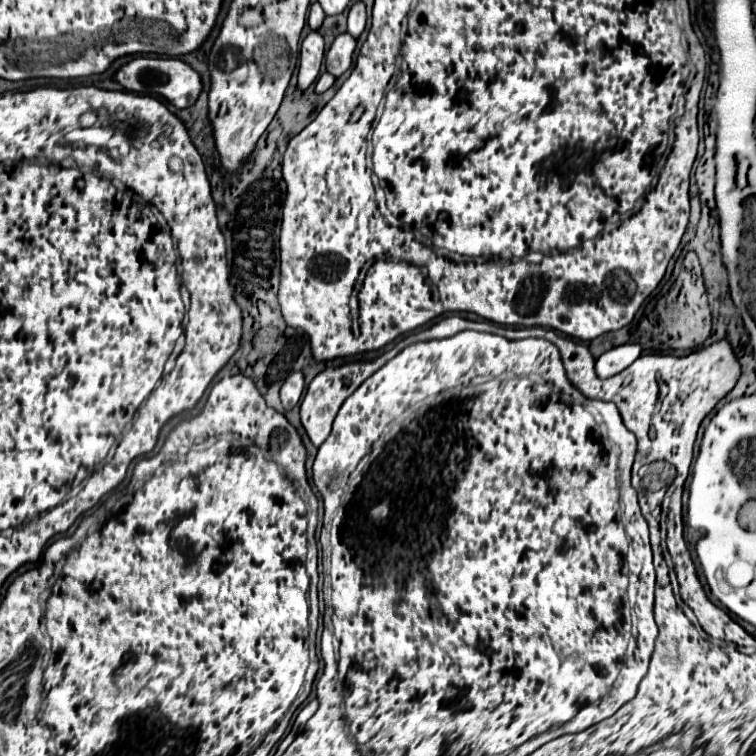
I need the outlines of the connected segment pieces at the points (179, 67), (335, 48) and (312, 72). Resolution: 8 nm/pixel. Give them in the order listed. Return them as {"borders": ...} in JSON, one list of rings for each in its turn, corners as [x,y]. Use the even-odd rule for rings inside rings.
{"borders":[[[[136,57],[130,63],[126,63],[124,67],[120,67],[120,71],[116,73],[116,81],[126,87],[128,91],[134,93],[144,93],[146,95],[160,95],[166,101],[170,101],[174,107],[178,109],[186,109],[192,107],[200,93],[202,93],[202,79],[200,75],[186,65],[180,59],[160,59],[160,57]]],[[[350,33],[338,35],[330,51],[326,53],[326,69],[330,69],[334,77],[340,77],[352,65],[354,49],[356,49],[356,39],[350,37]]],[[[312,31],[302,41],[300,51],[300,73],[298,73],[298,89],[308,89],[322,67],[324,61],[324,37],[318,31]]]]}

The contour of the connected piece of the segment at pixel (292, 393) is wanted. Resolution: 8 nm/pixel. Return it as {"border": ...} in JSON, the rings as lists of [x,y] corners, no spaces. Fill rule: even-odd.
{"border":[[[292,373],[284,381],[284,385],[280,389],[280,399],[282,399],[284,409],[292,409],[300,401],[302,389],[304,389],[304,377],[302,377],[302,373]]]}

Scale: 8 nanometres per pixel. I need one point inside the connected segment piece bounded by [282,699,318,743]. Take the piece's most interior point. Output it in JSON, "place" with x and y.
{"place":[307,710]}

